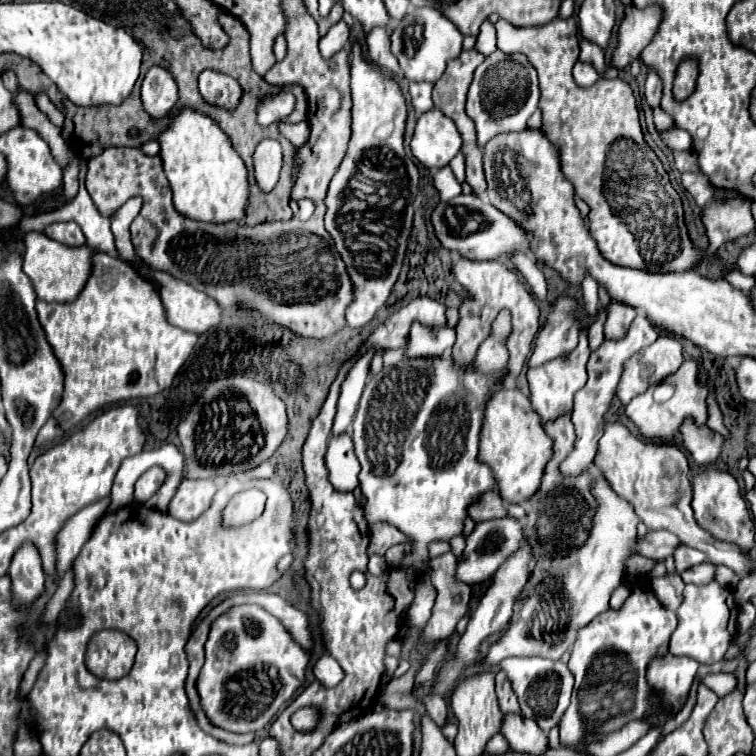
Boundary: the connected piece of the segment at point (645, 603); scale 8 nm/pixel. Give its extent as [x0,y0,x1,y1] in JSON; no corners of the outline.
[558,579,676,747]

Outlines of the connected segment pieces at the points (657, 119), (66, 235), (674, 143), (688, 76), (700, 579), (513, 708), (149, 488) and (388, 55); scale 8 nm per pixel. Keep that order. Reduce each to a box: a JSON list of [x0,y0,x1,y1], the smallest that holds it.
[[654,107,676,133],[44,221,86,247],[664,129,694,149],[674,59,698,99],[682,561,716,585],[496,669,520,713],[134,467,164,503],[366,27,398,71]]

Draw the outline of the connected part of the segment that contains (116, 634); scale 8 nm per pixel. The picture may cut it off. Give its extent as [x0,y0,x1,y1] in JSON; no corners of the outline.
[86,631,136,679]

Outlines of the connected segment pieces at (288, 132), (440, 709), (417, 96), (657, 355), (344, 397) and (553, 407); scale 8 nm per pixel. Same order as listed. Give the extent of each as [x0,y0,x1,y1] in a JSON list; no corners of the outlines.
[[278,121,310,149],[424,695,448,729],[410,81,434,115],[618,335,682,405],[334,351,374,435],[528,327,590,421]]

